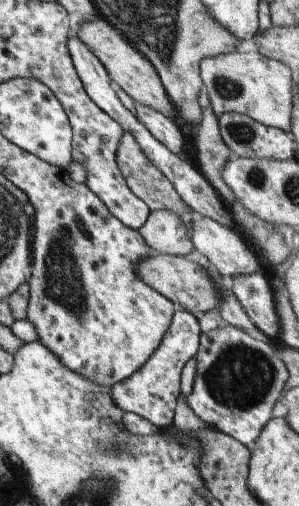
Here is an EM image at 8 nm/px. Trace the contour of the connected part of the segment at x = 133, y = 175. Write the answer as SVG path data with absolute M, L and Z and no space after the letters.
M122 131L121 133L122 136L118 140L114 160L116 166L118 166L118 170L120 170L120 174L122 174L122 178L124 178L124 182L126 182L126 186L128 186L128 190L146 204L148 211L168 209L170 212L174 212L178 218L183 218L185 225L188 226L193 212L184 202L181 202L178 194L172 188L172 184L158 172L158 168L150 162L148 157L144 156L138 144L134 142L132 134L126 131Z

